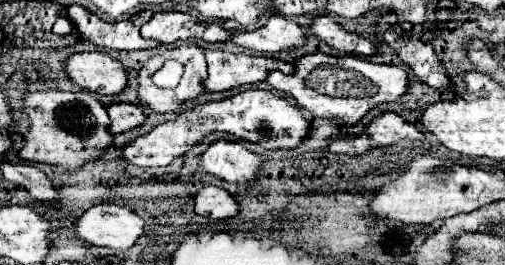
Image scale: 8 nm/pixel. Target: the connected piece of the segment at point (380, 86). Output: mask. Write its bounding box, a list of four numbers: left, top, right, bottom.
[266,53,410,127]

